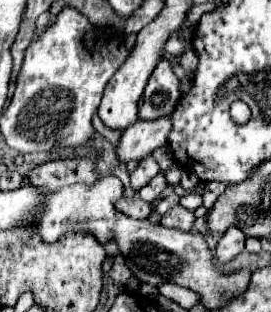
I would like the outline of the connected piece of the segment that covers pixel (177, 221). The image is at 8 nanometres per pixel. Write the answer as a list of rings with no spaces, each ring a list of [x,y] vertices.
[[[176,205],[172,209],[168,209],[162,217],[160,217],[160,225],[164,227],[174,227],[174,229],[184,229],[190,231],[194,223],[194,213],[184,209],[182,205]]]

